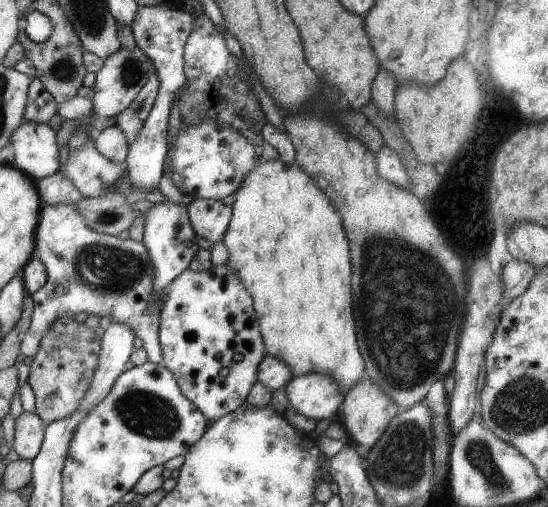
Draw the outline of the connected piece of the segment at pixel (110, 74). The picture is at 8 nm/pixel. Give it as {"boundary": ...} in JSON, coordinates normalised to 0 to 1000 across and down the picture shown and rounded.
{"boundary":[[[248,91],[246,97],[219,95],[193,112],[184,136],[173,146],[168,172],[168,225],[175,231],[214,231],[246,195],[268,160],[276,118]]]}

